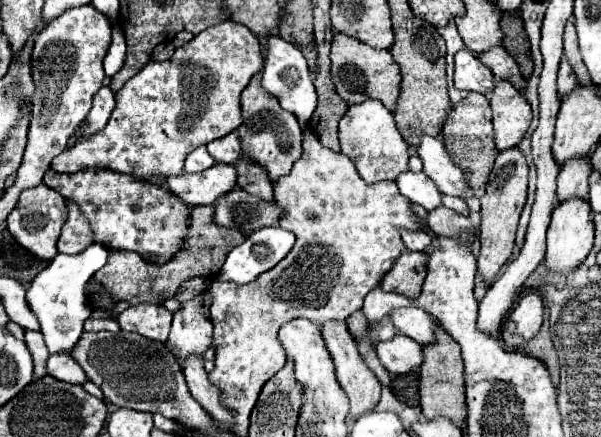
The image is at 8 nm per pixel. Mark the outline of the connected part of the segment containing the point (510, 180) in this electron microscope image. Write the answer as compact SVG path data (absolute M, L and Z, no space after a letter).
M517 147L505 149L497 155L495 167L487 183L487 191L481 197L481 235L479 235L481 251L479 251L477 267L485 283L495 281L495 275L509 261L513 253L515 231L527 199L527 179L529 179L529 165L525 161L525 155Z

